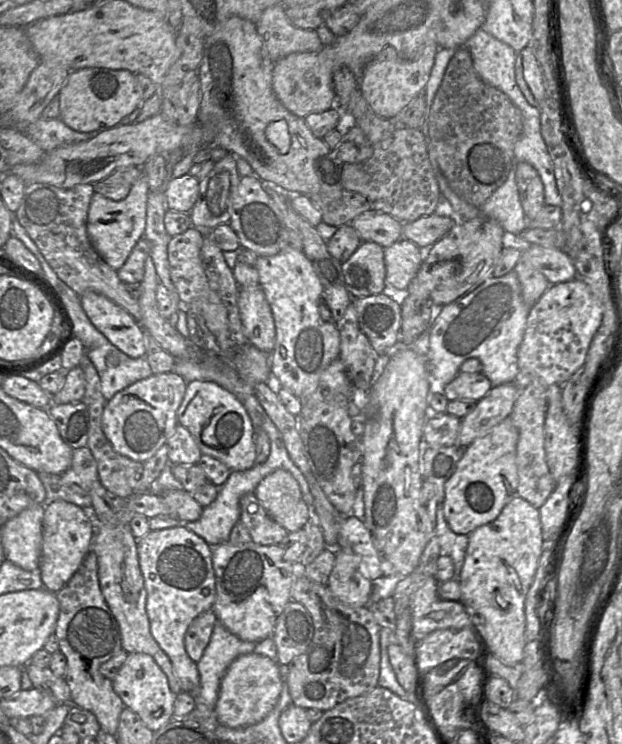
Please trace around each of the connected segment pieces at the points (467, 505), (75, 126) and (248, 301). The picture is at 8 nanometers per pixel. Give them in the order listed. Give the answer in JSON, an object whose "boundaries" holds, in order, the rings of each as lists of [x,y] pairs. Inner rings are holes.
{"boundaries":[[[[508,416],[465,448],[456,470],[445,483],[444,517],[454,533],[469,535],[477,527],[494,521],[503,507],[517,495],[516,445],[518,437],[518,430]]],[[[82,68],[70,72],[59,94],[59,118],[71,129],[88,133],[118,126],[119,122],[142,103],[142,95],[135,74],[128,70]]],[[[261,286],[240,287],[238,306],[245,340],[271,354],[276,342],[275,323]]]]}

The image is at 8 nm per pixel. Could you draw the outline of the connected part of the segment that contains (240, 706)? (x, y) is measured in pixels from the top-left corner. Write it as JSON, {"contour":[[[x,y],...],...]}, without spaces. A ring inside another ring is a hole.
{"contour":[[[253,652],[237,657],[221,680],[218,700],[214,707],[218,722],[229,728],[261,722],[277,704],[282,686],[277,662]]]}

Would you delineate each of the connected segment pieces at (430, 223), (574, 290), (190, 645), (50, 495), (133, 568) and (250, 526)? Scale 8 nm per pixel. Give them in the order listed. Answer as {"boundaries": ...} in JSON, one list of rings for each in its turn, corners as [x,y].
{"boundaries":[[[[435,212],[403,223],[402,238],[410,240],[421,249],[428,249],[444,237],[456,224],[455,217],[439,216]]],[[[581,279],[551,284],[528,314],[517,355],[519,370],[536,374],[546,385],[563,385],[584,364],[602,318],[601,302]]],[[[212,609],[199,614],[189,625],[185,634],[185,649],[189,657],[197,664],[212,635],[217,621]]],[[[87,446],[73,450],[71,467],[65,472],[39,472],[38,477],[46,490],[45,507],[56,500],[64,500],[90,512],[91,487],[99,477],[96,460]]],[[[94,522],[94,537],[91,549],[98,560],[98,580],[103,597],[115,617],[121,635],[123,651],[150,655],[167,676],[170,690],[179,694],[182,690],[168,656],[159,647],[151,635],[149,619],[146,612],[147,592],[140,570],[137,542],[129,528],[129,522],[121,523],[116,528],[108,528]]],[[[254,493],[241,497],[239,521],[248,529],[252,542],[259,545],[279,545],[289,534],[268,515]]]]}

